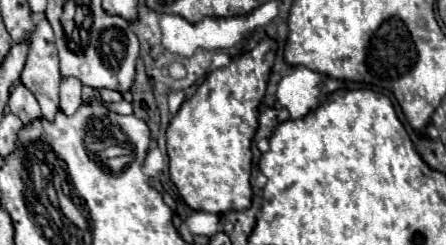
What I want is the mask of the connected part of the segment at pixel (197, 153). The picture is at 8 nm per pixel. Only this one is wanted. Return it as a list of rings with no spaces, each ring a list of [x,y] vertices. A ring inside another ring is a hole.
[[[263,39],[259,45],[235,57],[225,69],[215,69],[207,75],[205,83],[195,89],[195,95],[187,99],[175,113],[167,127],[167,153],[169,153],[169,177],[179,189],[183,201],[205,213],[225,213],[225,211],[245,211],[251,207],[251,141],[257,131],[257,113],[261,99],[265,95],[269,71],[273,67],[277,43],[273,39]]]

